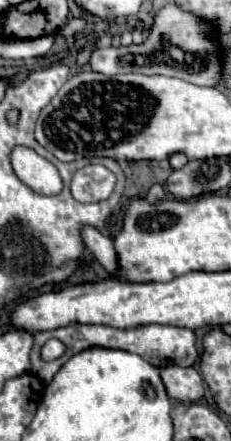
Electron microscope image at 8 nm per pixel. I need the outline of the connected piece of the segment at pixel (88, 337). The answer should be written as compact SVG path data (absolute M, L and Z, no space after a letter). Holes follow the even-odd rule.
M72 325L72 327L60 327L54 331L38 331L34 333L34 347L30 353L32 361L32 375L38 375L44 385L52 381L52 377L60 371L60 367L76 353L92 349L92 347L104 347L104 349L122 349L130 351L136 355L142 355L150 365L154 367L166 367L166 365L180 365L180 367L192 367L194 361L198 359L198 349L196 349L196 333L192 329L180 329L180 327L170 327L170 325L142 325L136 329L114 329L106 325ZM48 339L60 339L66 341L68 351L52 363L52 367L42 367L40 361L40 349Z

